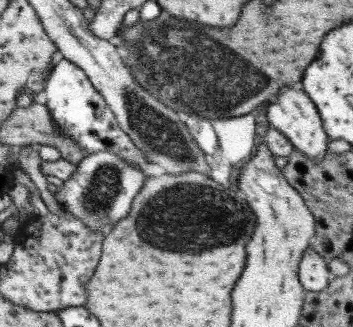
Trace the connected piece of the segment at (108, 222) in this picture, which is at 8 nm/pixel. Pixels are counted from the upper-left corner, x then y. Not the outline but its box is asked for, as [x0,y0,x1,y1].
[55,152,146,234]

